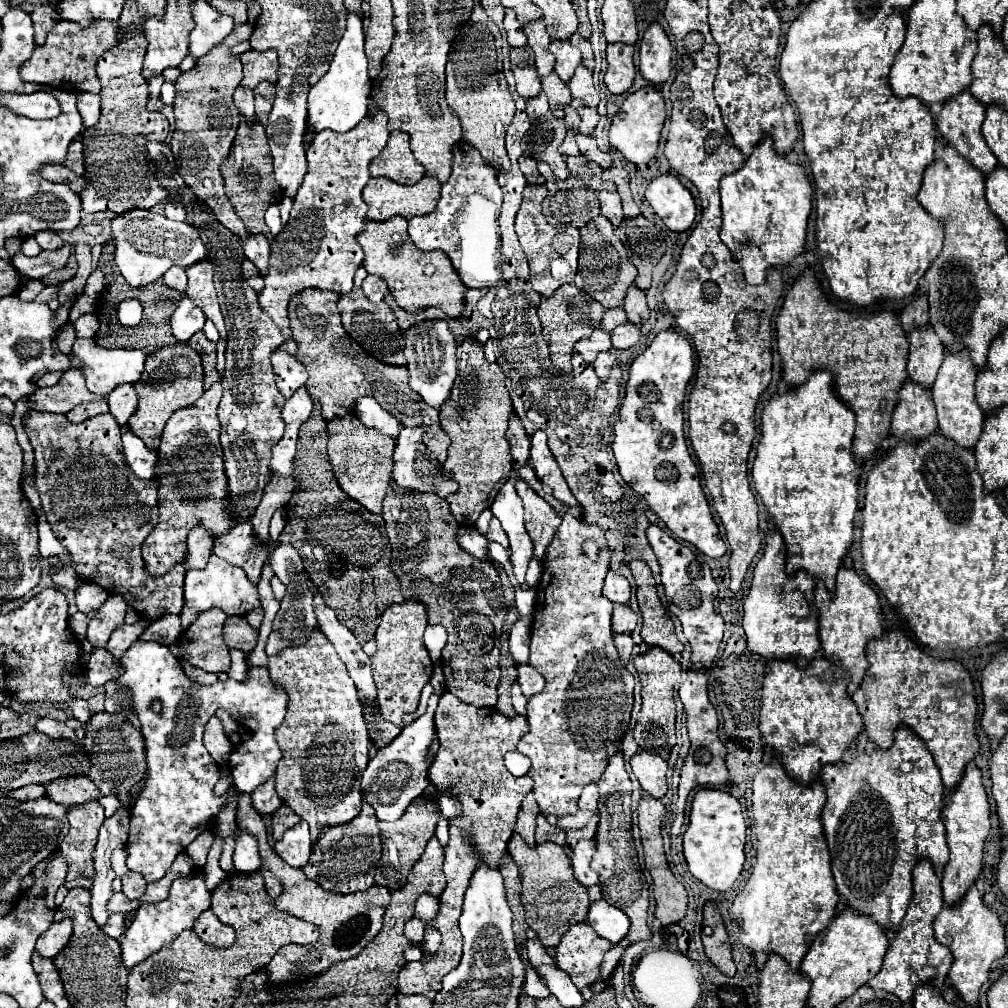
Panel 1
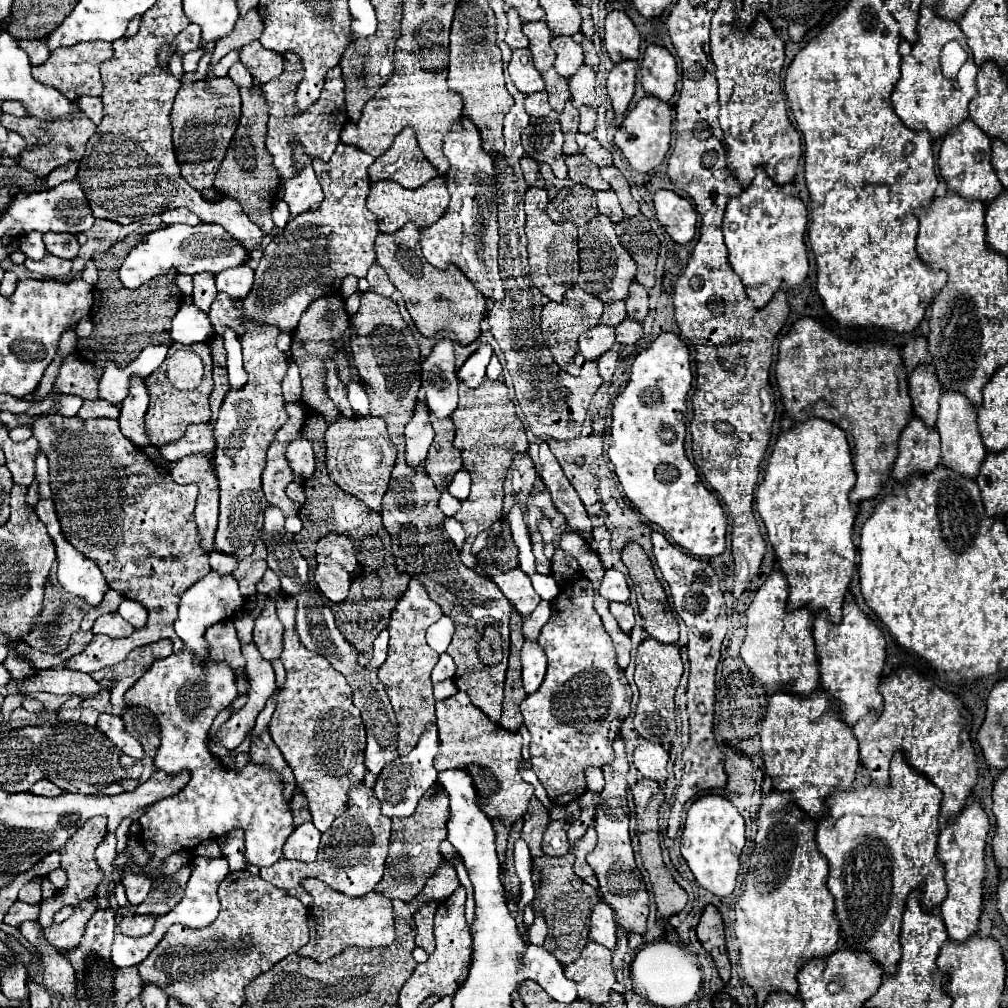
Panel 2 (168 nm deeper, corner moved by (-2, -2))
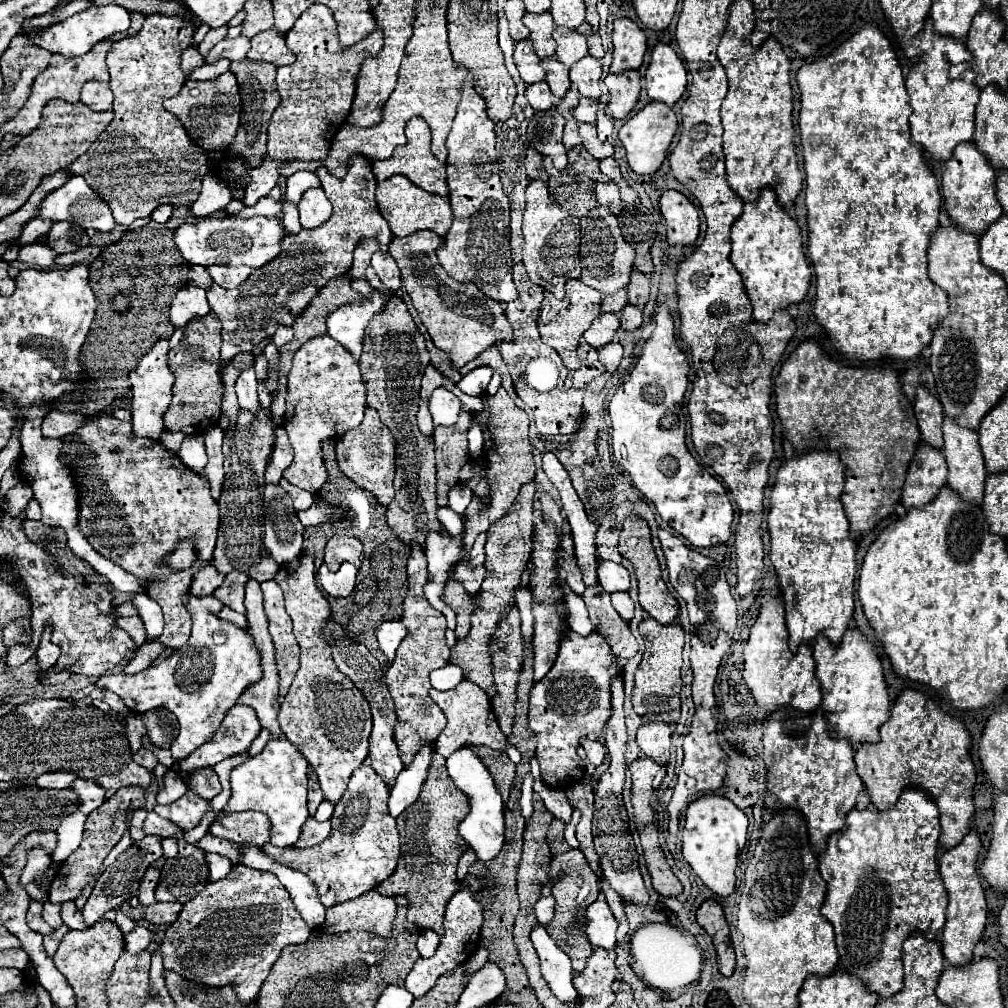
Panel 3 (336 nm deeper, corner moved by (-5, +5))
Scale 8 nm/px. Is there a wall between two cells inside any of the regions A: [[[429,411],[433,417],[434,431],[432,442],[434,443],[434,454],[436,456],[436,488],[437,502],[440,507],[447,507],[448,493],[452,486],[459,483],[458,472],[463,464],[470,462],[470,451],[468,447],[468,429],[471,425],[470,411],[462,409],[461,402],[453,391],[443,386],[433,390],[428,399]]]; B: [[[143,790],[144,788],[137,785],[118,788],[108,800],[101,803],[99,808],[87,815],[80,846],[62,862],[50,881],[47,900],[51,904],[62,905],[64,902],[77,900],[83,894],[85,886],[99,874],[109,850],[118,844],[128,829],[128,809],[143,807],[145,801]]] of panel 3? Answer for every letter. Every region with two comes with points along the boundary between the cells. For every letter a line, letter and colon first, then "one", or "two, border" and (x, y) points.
A: two, border (462, 409), (457, 419), (451, 425), (437, 424), (435, 426)
B: one

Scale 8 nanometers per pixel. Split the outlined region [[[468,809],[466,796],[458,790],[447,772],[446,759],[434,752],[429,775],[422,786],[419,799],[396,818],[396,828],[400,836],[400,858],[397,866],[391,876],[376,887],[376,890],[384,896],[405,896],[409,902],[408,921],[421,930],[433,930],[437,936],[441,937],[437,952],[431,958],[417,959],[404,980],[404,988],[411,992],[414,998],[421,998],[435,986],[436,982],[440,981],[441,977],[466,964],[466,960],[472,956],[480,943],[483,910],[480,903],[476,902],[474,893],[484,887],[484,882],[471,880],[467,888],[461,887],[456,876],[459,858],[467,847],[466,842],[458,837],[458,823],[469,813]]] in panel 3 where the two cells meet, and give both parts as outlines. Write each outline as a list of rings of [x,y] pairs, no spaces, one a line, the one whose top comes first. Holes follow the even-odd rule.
[[[434,752],[429,767],[429,775],[422,786],[419,799],[396,818],[396,828],[400,836],[400,858],[397,866],[391,876],[376,887],[376,890],[384,896],[405,896],[409,902],[408,921],[421,930],[433,930],[439,937],[444,935],[444,912],[449,899],[461,889],[460,881],[456,876],[456,868],[467,845],[458,837],[458,823],[469,813],[468,809],[466,796],[461,790],[458,790],[447,772],[446,759],[441,754]]]
[[[471,880],[468,887],[461,887],[453,897],[449,899],[444,912],[444,935],[441,937],[437,952],[431,958],[420,957],[404,980],[404,988],[411,992],[414,998],[421,998],[429,992],[436,982],[440,981],[447,973],[466,964],[466,960],[472,956],[480,943],[481,925],[483,925],[483,910],[480,903],[476,902],[474,893],[484,887],[483,881]]]

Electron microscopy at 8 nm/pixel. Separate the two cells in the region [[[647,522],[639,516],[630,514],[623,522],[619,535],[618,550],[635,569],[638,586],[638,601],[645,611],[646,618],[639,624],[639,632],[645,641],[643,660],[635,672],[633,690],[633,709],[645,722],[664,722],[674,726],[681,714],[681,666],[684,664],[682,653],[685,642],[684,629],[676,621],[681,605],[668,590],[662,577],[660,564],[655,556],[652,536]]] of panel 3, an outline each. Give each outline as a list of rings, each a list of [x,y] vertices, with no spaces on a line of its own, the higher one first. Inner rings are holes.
[[[630,514],[623,522],[623,527],[619,535],[618,550],[623,558],[627,558],[635,569],[638,586],[638,601],[645,611],[646,617],[651,617],[662,626],[673,625],[680,615],[681,605],[677,598],[668,590],[662,577],[660,564],[655,556],[654,545],[651,543],[652,536],[647,522],[639,516]]]
[[[646,617],[638,626],[645,641],[643,660],[635,672],[633,690],[633,709],[645,722],[664,722],[674,726],[681,714],[681,666],[684,664],[682,653],[685,642],[684,629],[678,622],[662,626],[651,617]]]

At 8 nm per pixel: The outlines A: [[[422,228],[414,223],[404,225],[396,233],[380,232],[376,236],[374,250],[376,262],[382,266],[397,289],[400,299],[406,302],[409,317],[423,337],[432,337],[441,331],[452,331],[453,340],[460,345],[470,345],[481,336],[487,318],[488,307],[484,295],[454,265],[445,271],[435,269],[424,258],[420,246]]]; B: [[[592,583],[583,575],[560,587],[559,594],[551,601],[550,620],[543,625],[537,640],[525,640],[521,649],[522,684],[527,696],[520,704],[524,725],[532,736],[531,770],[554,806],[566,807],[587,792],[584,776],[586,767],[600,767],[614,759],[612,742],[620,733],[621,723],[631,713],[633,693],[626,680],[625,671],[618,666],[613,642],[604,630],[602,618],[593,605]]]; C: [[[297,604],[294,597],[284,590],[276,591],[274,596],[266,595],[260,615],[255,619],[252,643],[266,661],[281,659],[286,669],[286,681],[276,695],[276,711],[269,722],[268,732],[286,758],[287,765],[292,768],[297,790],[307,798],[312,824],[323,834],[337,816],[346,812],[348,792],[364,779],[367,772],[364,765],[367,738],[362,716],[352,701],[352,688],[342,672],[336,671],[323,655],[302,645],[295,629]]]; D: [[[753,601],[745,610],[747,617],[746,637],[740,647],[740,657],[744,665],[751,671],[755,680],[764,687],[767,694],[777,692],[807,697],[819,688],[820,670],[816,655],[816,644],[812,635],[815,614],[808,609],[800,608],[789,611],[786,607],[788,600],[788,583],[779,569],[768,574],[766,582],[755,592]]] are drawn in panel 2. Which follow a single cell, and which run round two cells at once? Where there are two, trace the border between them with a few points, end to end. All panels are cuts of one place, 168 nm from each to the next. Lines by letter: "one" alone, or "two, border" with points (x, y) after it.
A: one
B: two, border (537, 640), (544, 651), (546, 669), (537, 689), (527, 694)
C: two, border (274, 596), (276, 616), (284, 629), (281, 658)
D: one

